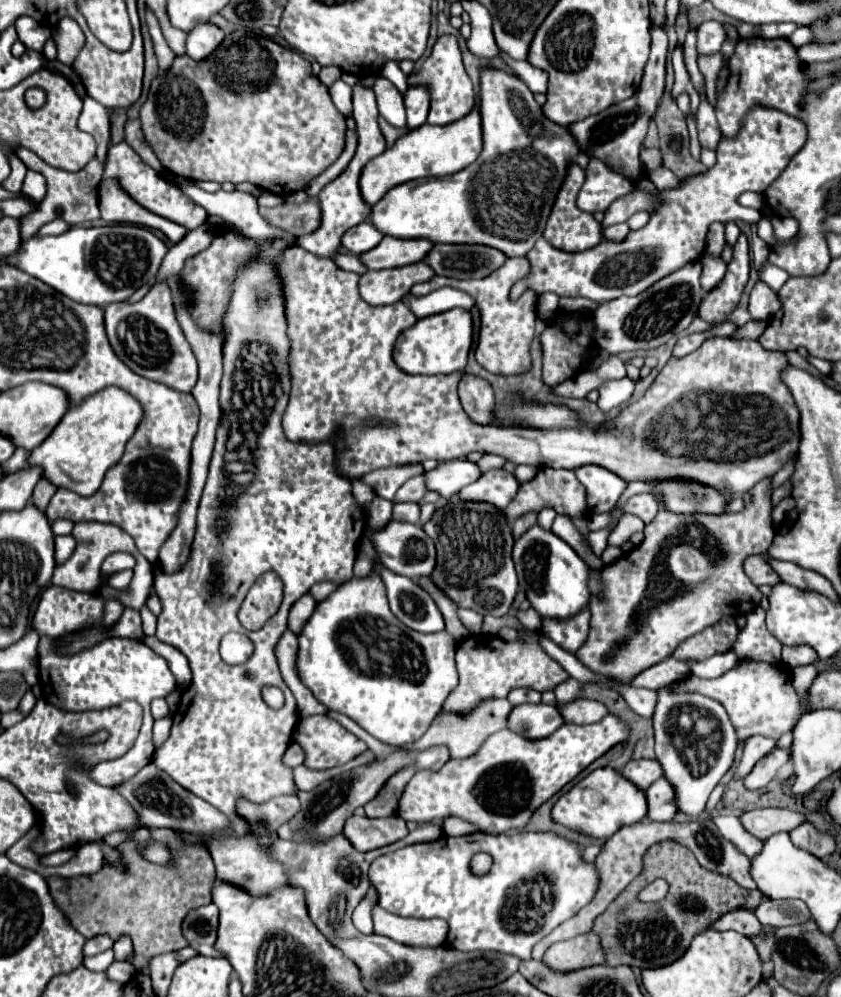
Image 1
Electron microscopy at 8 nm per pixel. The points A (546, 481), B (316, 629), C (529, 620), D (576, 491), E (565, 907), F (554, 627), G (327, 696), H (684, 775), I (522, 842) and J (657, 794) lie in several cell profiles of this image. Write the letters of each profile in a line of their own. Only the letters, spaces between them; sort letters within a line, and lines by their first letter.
A D
B G
C
E I
F
H
J

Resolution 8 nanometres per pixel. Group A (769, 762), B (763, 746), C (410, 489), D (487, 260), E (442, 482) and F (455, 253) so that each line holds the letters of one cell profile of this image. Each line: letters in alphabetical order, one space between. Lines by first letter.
A
B
C
D F
E

